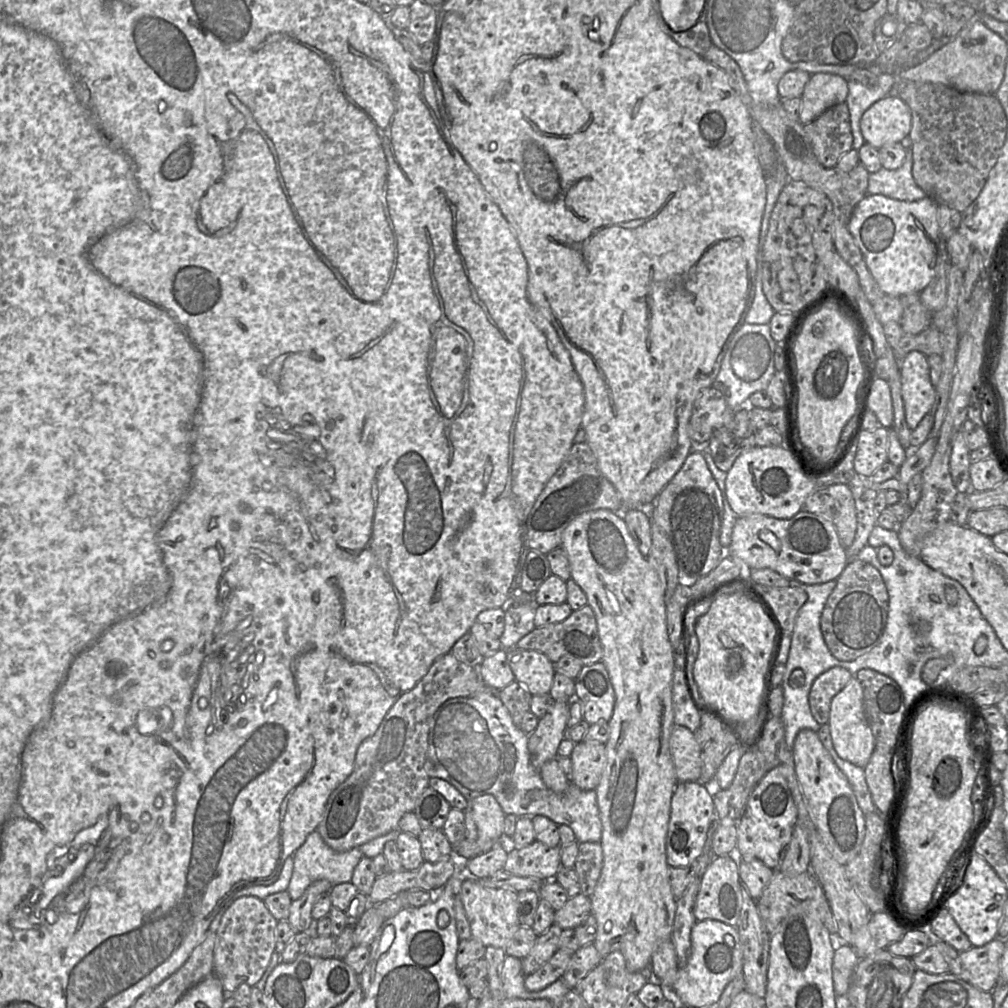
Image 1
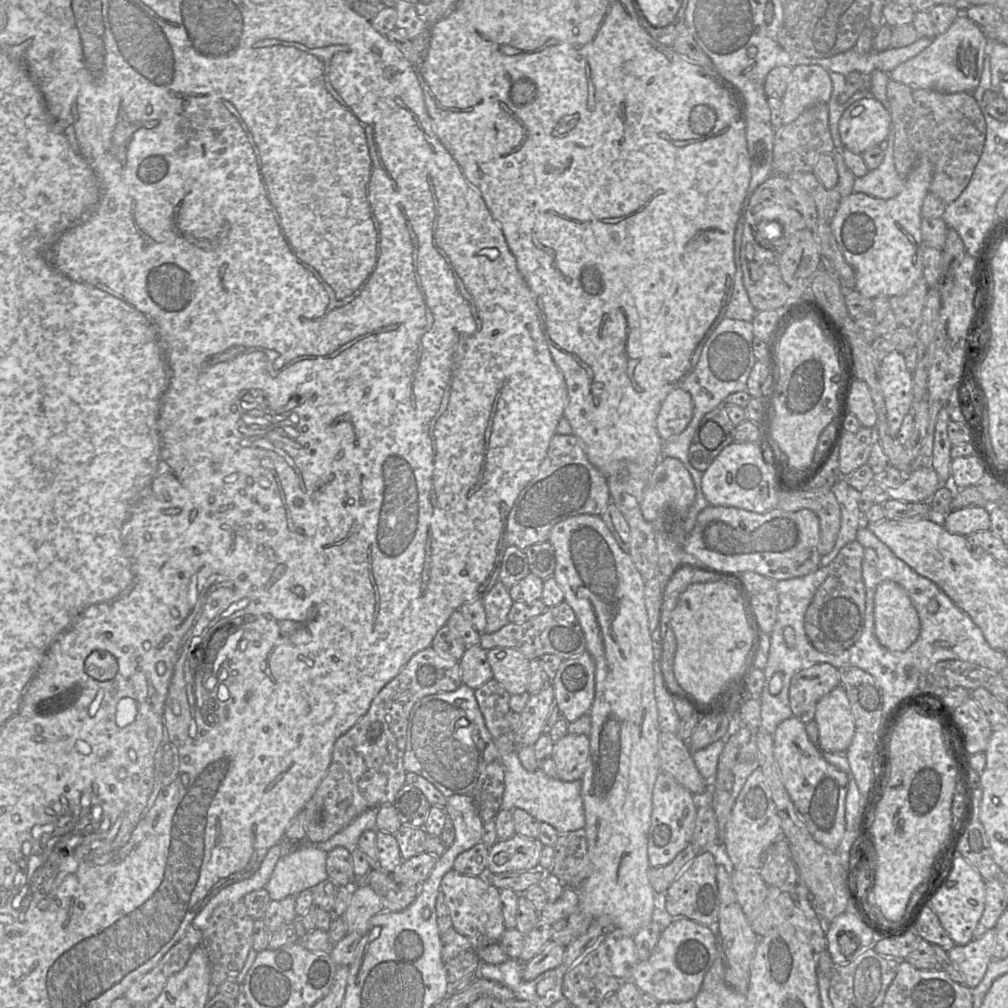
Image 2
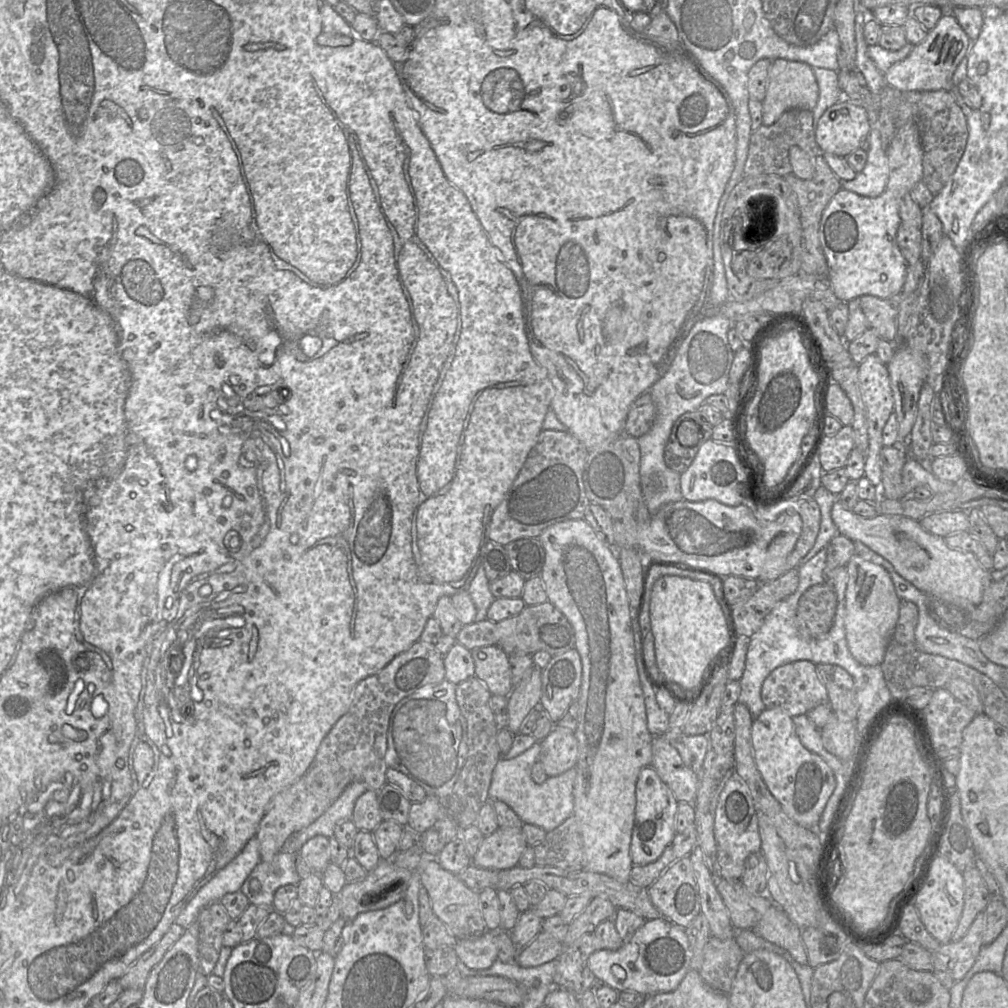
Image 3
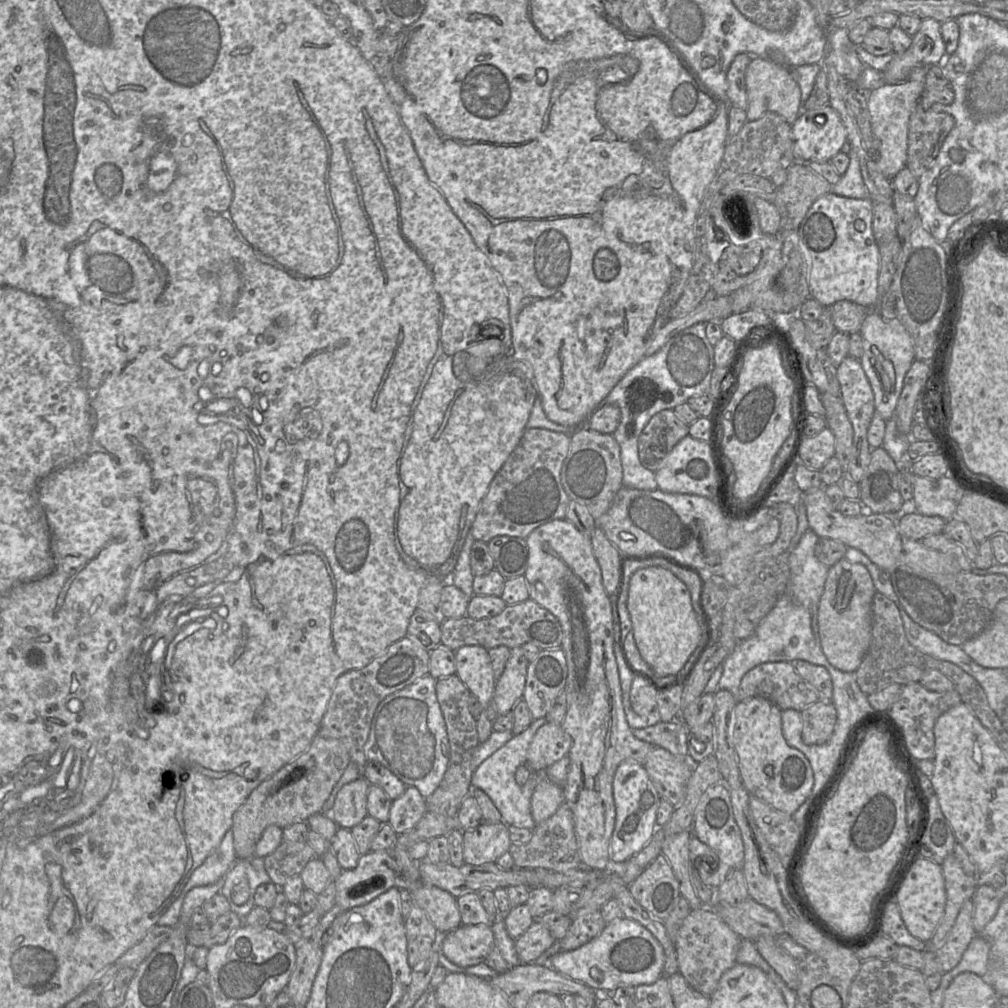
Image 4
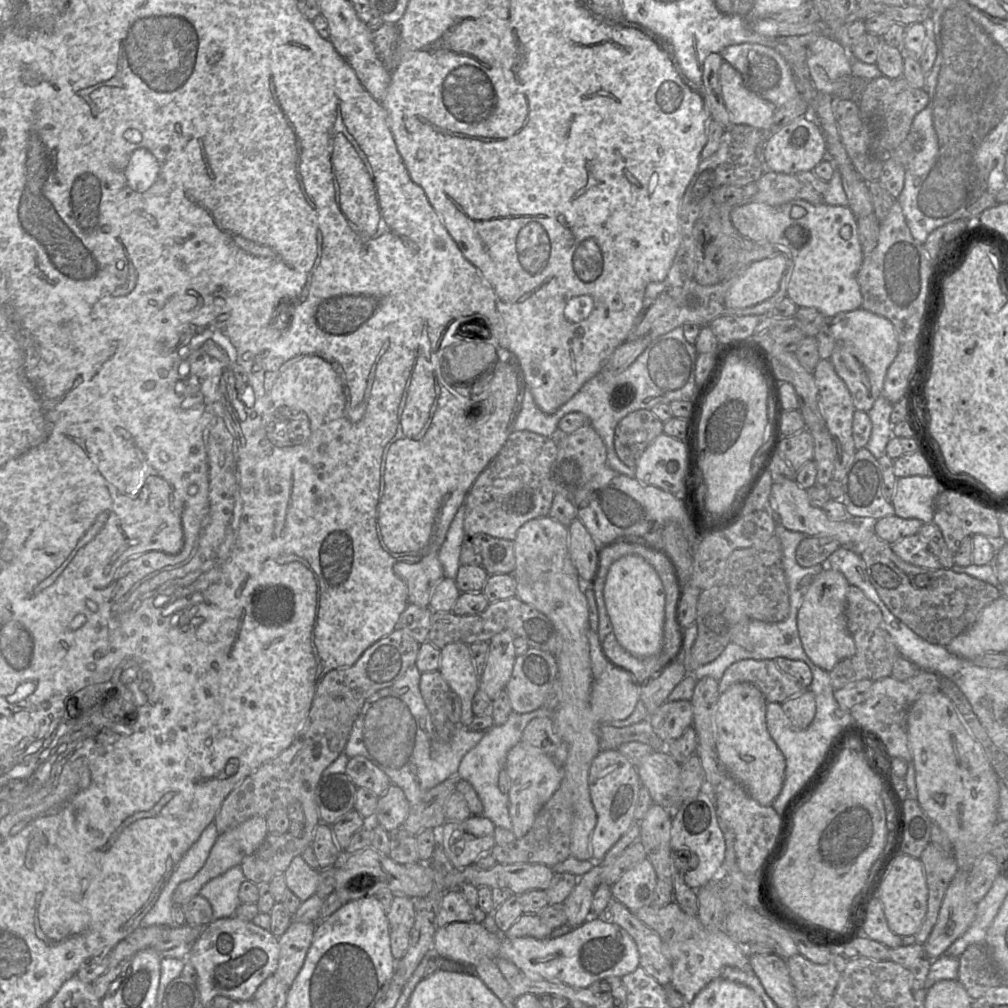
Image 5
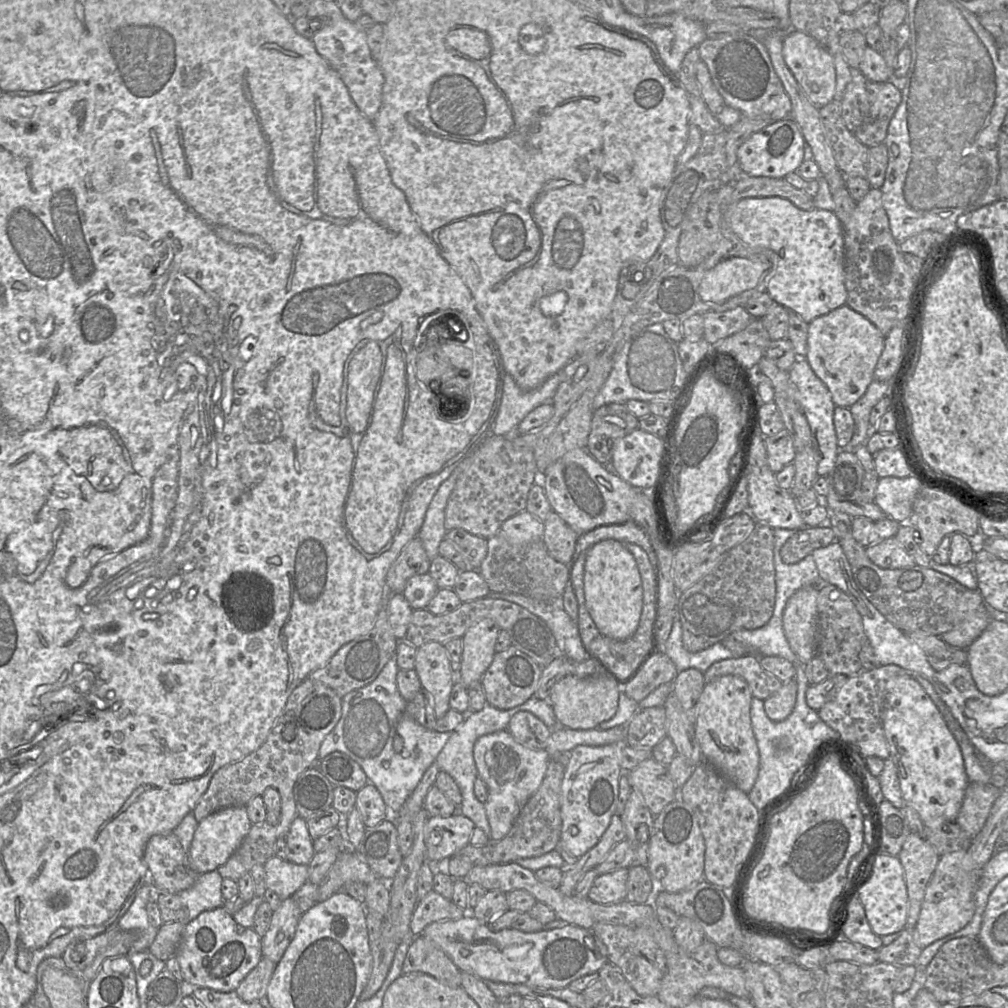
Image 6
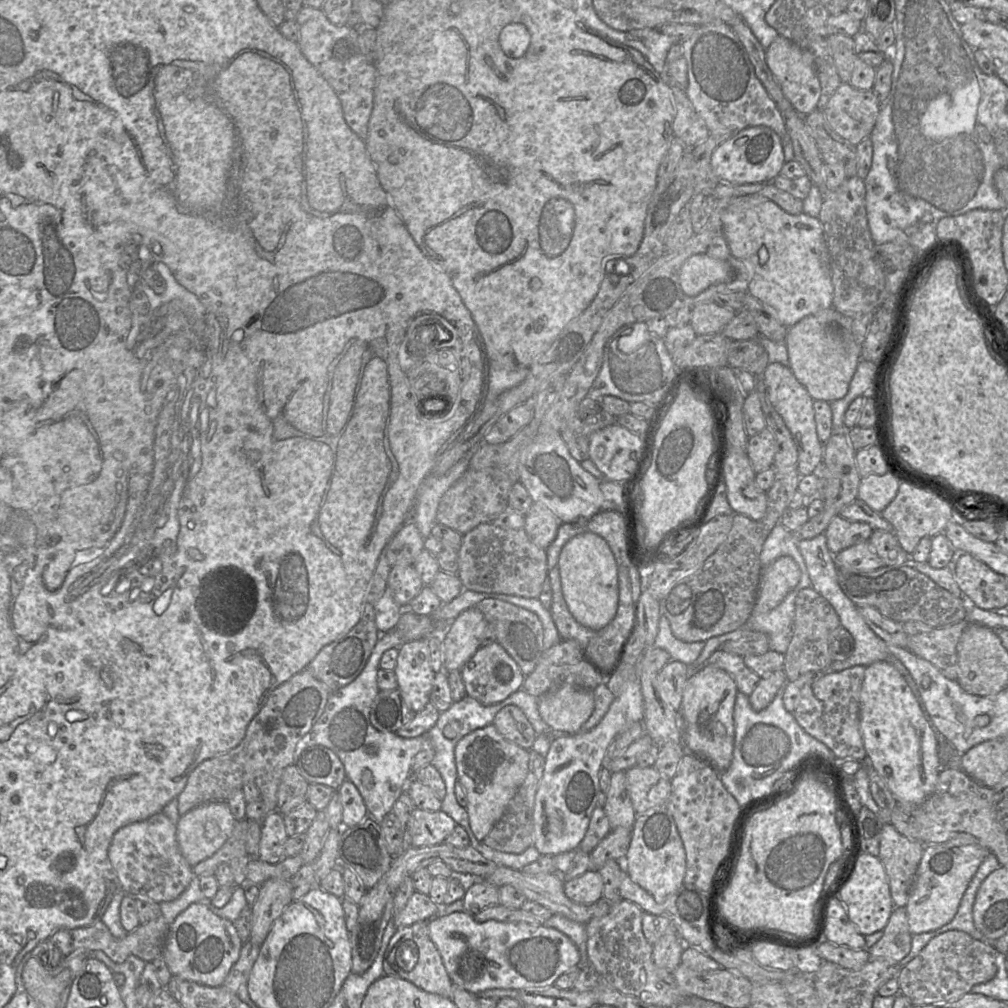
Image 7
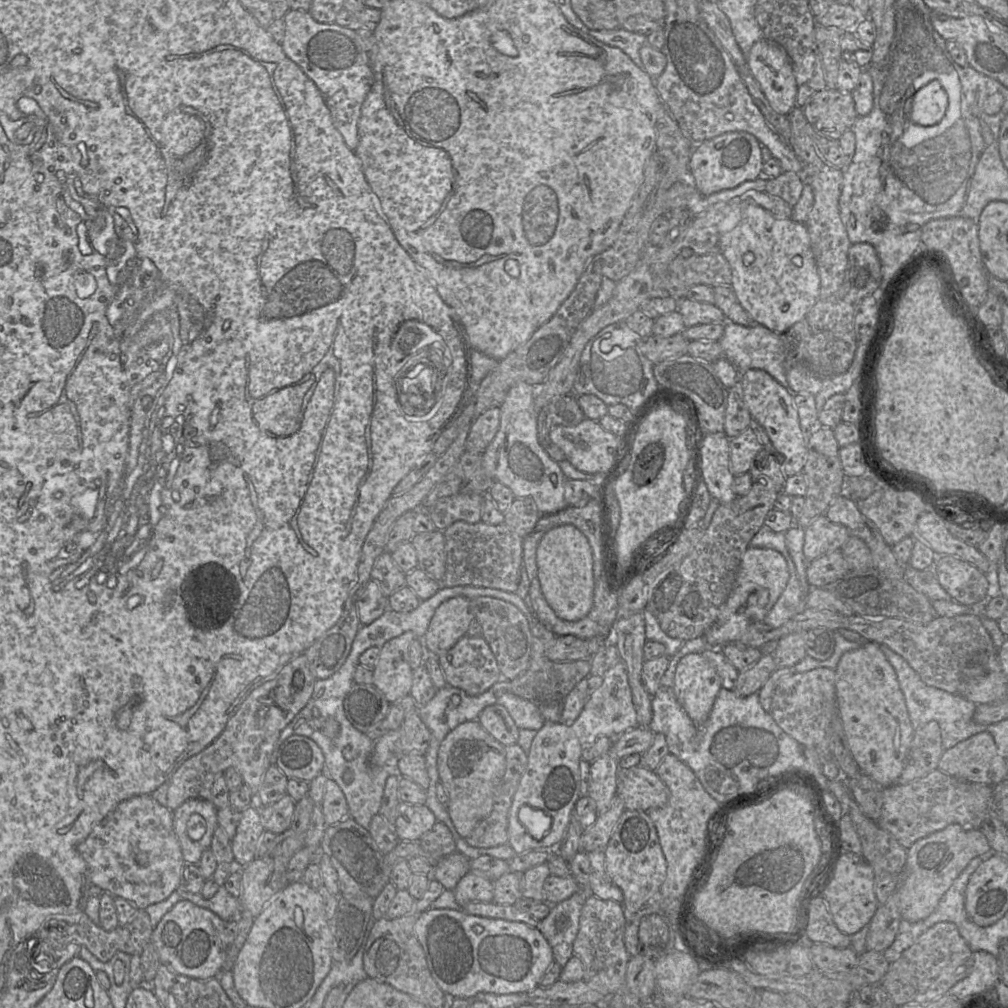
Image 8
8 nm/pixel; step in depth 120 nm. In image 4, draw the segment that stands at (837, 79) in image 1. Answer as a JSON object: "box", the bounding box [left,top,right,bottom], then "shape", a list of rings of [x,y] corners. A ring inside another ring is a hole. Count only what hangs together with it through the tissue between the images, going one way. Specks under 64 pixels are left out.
{"box":[745,56,803,124],"shape":[[[761,56],[755,57],[746,70],[745,84],[748,97],[745,111],[748,121],[757,120],[767,113],[776,113],[793,124],[801,114],[803,104],[801,89],[793,77],[791,68]]]}

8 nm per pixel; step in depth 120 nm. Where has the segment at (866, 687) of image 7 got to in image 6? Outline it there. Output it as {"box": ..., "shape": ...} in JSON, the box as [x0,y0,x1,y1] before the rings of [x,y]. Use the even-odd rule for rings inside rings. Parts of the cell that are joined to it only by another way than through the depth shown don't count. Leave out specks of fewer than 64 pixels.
{"box":[882,675,970,829],"shape":[[[898,675],[888,682],[882,723],[890,750],[890,755],[885,760],[890,760],[896,768],[900,790],[907,806],[913,808],[923,824],[931,829],[941,829],[955,820],[970,783],[965,772],[961,749],[937,706],[912,675]]]}

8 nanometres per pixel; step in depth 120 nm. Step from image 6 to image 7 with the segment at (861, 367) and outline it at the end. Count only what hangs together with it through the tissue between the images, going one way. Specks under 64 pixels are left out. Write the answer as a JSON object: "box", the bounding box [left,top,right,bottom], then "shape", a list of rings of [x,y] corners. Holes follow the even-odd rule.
{"box":[785,307,862,402],"shape":[[[831,307],[809,315],[791,326],[785,340],[788,366],[814,400],[832,402],[843,398],[862,359],[862,345],[851,334],[852,320]]]}

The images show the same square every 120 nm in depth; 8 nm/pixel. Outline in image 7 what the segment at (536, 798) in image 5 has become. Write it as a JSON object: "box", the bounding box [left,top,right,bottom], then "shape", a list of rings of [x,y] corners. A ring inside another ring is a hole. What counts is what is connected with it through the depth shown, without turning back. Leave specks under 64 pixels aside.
{"box":[455,726,531,841],"shape":[[[493,726],[477,729],[459,740],[455,747],[455,764],[469,815],[470,830],[477,841],[490,833],[500,820],[529,773],[531,750],[506,740]]]}

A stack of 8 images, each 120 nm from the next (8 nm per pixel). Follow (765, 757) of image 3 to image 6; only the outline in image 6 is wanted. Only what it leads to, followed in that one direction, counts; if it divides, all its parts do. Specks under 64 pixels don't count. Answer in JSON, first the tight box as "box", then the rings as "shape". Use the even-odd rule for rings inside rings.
{"box":[694,675,759,793],"shape":[[[723,675],[705,684],[696,704],[694,731],[705,760],[741,791],[748,793],[759,773],[759,752],[751,726],[751,690],[745,680]]]}

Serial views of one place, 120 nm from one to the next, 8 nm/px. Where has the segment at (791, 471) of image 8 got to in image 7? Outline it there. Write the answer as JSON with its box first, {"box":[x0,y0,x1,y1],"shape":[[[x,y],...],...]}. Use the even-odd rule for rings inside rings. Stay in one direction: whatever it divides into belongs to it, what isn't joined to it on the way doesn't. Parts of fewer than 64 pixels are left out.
{"box":[758,363,823,476],"shape":[[[770,363],[758,378],[763,385],[770,404],[783,418],[798,447],[798,472],[802,476],[812,474],[823,456],[823,442],[819,439],[816,430],[814,399],[806,387],[798,381],[789,366]]]}

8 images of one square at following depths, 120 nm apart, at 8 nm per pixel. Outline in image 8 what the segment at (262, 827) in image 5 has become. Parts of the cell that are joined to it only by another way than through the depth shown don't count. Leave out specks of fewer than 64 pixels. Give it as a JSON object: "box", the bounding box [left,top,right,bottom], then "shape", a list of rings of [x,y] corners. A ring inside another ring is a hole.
{"box":[172,799,218,863],"shape":[[[193,799],[172,812],[173,830],[186,863],[197,863],[211,846],[218,809],[208,800]]]}

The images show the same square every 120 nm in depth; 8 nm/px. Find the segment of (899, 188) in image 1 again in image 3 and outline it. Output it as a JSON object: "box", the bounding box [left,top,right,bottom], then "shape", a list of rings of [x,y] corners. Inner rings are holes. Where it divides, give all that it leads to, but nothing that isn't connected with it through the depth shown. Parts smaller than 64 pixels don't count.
{"box":[842,128,889,197],"shape":[[[872,128],[864,146],[867,149],[867,162],[852,180],[842,181],[842,189],[864,197],[877,197],[887,186],[889,163],[883,146],[880,131]]]}

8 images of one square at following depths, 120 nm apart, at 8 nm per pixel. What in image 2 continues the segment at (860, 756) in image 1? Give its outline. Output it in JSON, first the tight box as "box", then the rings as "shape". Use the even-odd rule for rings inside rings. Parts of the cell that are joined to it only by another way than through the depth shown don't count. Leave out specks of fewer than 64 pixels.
{"box":[814,685,856,753],"shape":[[[838,685],[817,703],[814,720],[823,750],[845,753],[856,732],[845,690]]]}

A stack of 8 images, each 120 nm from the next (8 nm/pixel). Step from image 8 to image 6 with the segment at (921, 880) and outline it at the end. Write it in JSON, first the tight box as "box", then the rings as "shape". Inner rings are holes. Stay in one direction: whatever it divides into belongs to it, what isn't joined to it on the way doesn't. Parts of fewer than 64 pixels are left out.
{"box":[913,850,980,949],"shape":[[[967,850],[956,851],[941,855],[933,875],[927,885],[921,904],[919,918],[913,929],[914,941],[924,949],[931,943],[953,934],[965,927],[974,914],[974,892],[980,878],[979,867],[972,863],[972,858]]]}

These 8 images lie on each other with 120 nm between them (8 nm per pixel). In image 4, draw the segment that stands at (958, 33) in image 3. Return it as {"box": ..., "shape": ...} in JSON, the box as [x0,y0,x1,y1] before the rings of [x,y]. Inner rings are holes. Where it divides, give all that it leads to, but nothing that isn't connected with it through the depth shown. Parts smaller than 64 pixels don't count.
{"box":[884,19,948,83],"shape":[[[922,19],[918,32],[912,36],[911,45],[903,53],[895,55],[884,69],[884,83],[903,82],[916,67],[935,65],[944,60],[948,54],[940,28],[939,21]]]}

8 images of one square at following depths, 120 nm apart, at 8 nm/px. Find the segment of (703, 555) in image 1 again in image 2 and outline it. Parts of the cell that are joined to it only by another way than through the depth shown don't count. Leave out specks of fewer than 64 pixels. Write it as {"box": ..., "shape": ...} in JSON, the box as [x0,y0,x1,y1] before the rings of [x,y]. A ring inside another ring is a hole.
{"box":[642,457,712,586],"shape":[[[663,457],[649,475],[645,485],[642,513],[654,530],[659,554],[659,574],[663,576],[664,586],[667,578],[670,582],[677,579],[690,566],[712,568],[697,561],[685,549],[698,514],[708,504],[700,489],[702,473],[678,459]]]}

